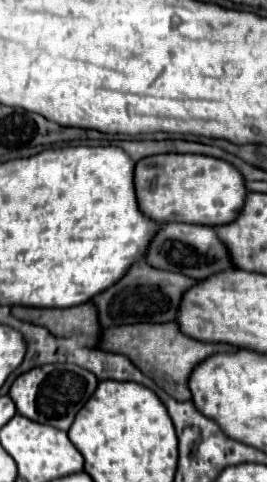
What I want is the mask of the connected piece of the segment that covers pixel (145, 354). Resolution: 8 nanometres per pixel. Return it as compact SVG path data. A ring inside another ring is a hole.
M136 323L136 325L108 327L102 333L100 349L110 351L110 353L126 355L146 377L150 377L154 383L158 383L158 387L162 387L168 395L172 395L178 401L190 401L192 393L188 389L188 377L192 375L196 365L200 365L210 355L236 351L230 345L220 345L220 343L216 345L216 343L196 341L196 339L184 335L176 323L166 323L166 325Z

